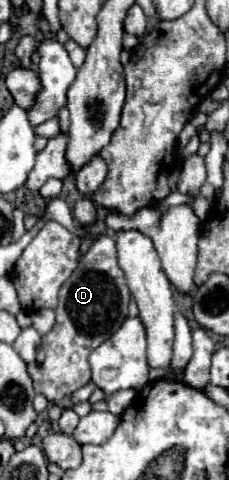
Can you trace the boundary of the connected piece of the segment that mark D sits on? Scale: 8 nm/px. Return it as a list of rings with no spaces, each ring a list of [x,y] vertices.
[[[103,234],[93,242],[77,270],[63,284],[59,292],[59,306],[55,308],[57,324],[49,334],[43,336],[33,366],[27,366],[37,394],[43,394],[49,402],[55,404],[91,380],[89,354],[101,342],[113,336],[113,332],[117,332],[117,328],[123,324],[127,318],[129,296],[131,292],[117,264],[115,240]]]

